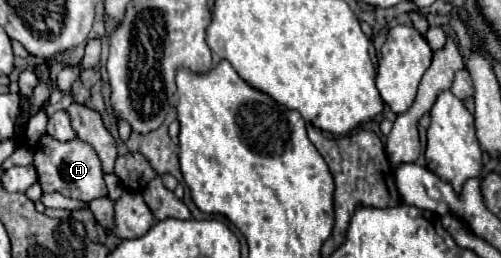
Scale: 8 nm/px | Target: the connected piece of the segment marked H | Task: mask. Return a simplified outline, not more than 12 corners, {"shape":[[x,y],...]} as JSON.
{"shape":[[44,134],[34,152],[42,192],[92,202],[108,194],[100,158],[78,138]]}

